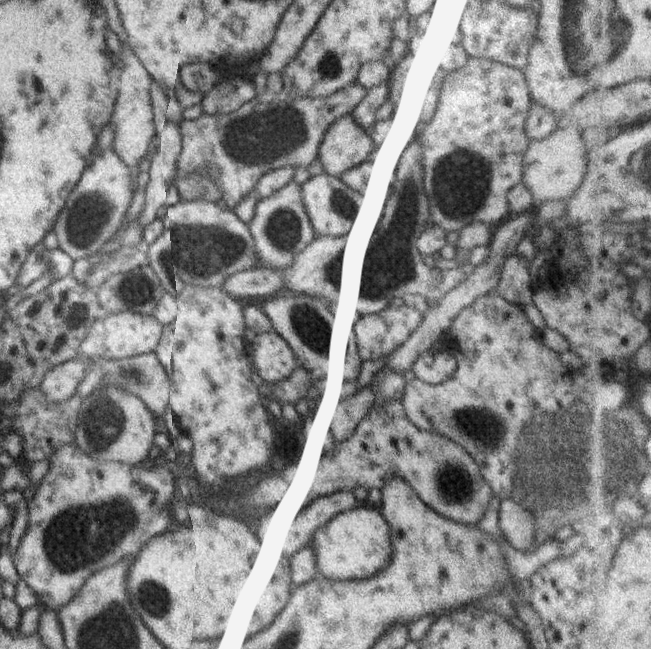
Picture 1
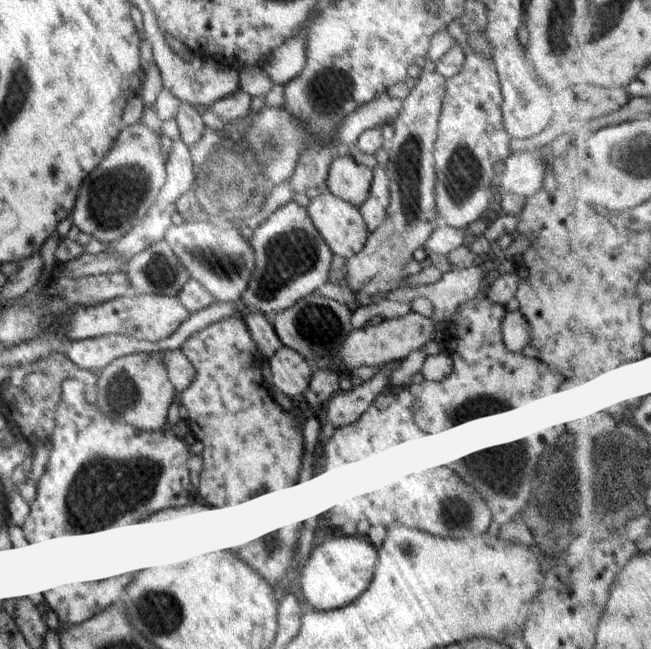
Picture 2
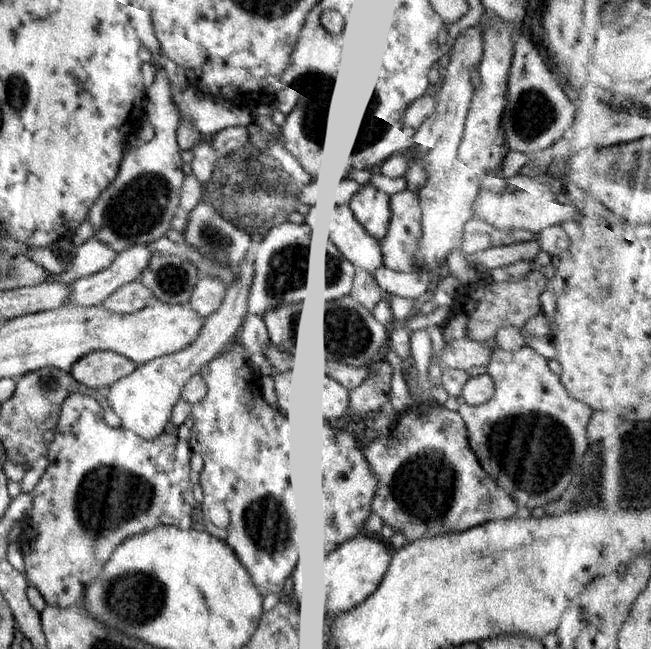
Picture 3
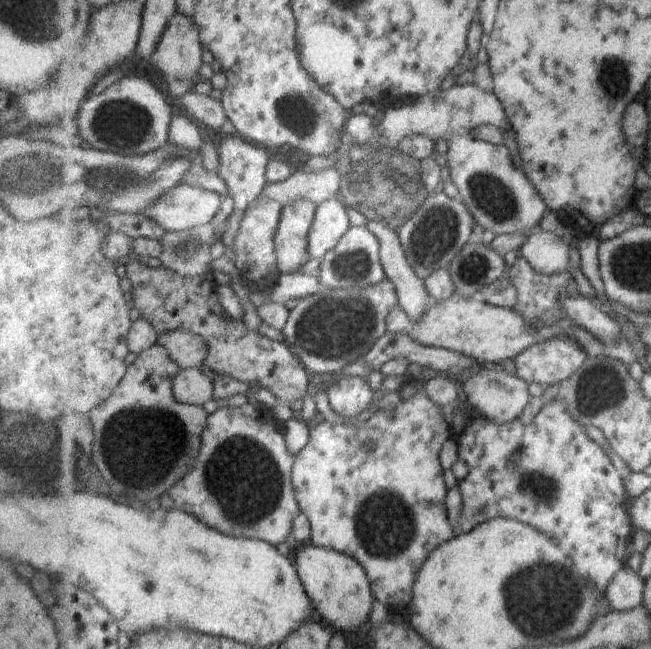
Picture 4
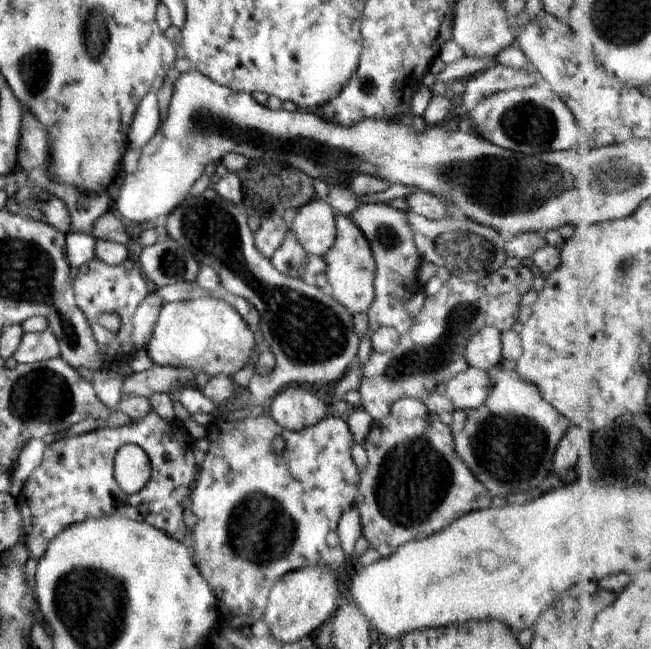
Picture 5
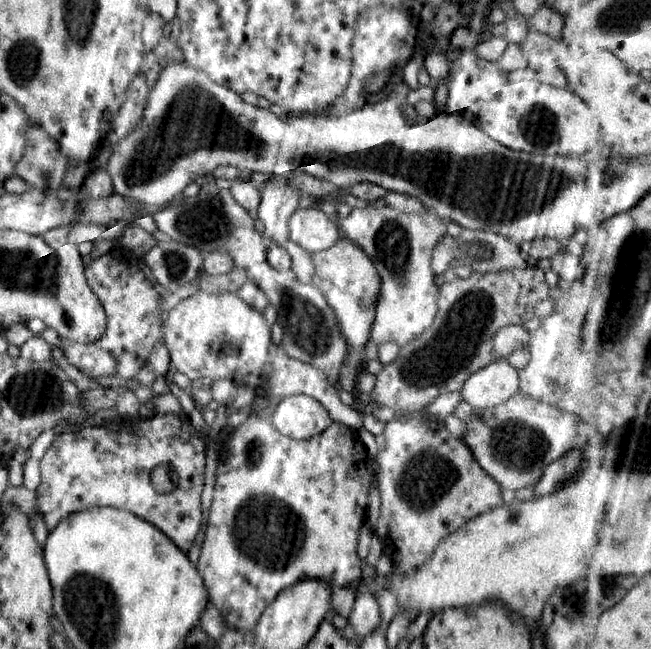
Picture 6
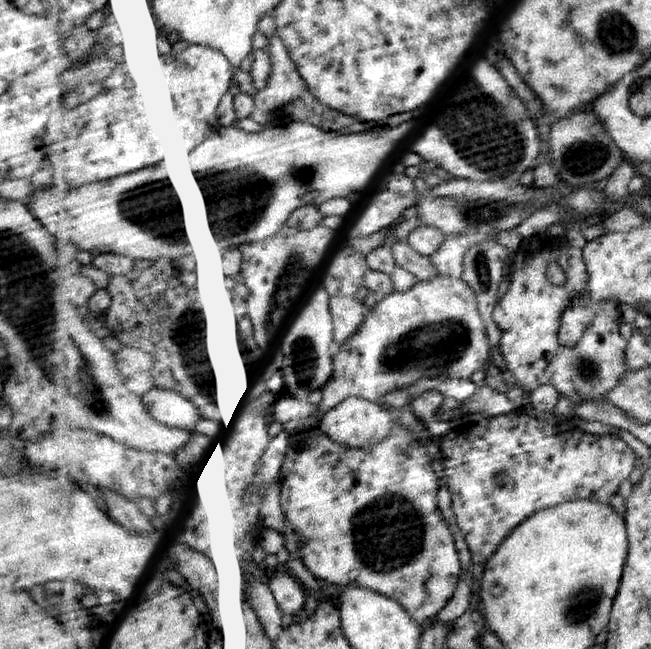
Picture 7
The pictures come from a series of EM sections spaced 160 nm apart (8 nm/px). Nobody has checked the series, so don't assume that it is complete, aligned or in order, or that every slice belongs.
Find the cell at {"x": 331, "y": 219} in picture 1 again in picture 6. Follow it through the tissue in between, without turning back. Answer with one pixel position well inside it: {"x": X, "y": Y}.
{"x": 310, "y": 229}

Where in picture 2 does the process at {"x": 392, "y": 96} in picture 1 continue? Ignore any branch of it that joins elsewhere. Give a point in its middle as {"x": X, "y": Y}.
{"x": 412, "y": 219}

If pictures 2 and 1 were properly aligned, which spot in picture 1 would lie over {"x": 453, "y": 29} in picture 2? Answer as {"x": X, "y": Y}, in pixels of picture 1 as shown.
{"x": 468, "y": 26}

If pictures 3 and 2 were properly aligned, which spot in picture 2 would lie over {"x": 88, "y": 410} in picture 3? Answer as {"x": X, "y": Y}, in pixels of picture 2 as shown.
{"x": 91, "y": 389}

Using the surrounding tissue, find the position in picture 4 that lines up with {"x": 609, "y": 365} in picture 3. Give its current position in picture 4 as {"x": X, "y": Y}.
{"x": 73, "y": 357}

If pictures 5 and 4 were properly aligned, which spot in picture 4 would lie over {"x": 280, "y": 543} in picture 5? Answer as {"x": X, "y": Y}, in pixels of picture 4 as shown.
{"x": 370, "y": 543}

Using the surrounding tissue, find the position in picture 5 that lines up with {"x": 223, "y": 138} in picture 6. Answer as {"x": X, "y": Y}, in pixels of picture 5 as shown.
{"x": 233, "y": 134}

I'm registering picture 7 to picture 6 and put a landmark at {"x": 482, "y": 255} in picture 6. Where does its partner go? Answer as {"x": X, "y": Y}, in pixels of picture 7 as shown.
{"x": 180, "y": 270}

